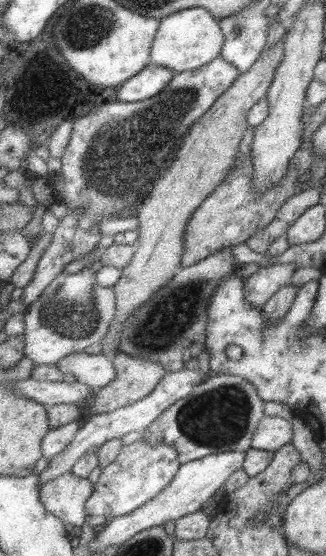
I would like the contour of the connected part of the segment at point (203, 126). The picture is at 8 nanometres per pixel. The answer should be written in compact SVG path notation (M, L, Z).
M286 36L277 44L267 48L261 58L253 68L236 78L233 86L220 96L215 105L209 109L208 113L199 122L196 122L185 137L181 150L178 151L177 158L171 163L165 172L162 172L160 179L150 191L150 196L144 200L143 205L136 213L139 220L140 237L136 242L136 253L129 263L121 270L121 276L117 282L111 286L116 292L117 297L117 314L112 324L109 334L102 340L104 346L103 353L109 356L115 356L118 352L120 343L120 334L124 327L124 322L134 313L144 302L147 302L161 287L164 287L178 272L181 270L183 253L185 252L184 236L188 220L192 218L197 208L200 208L205 200L209 198L212 192L228 177L232 172L231 166L239 154L239 144L245 138L245 132L248 124L248 114L250 110L262 99L268 95L269 89L277 75L277 69L283 59L285 59Z

